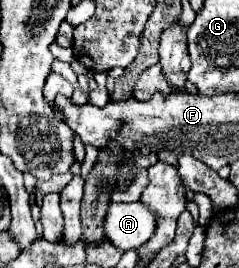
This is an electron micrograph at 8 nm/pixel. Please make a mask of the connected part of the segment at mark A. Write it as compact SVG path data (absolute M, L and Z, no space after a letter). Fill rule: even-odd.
M140 201L110 203L104 221L104 235L120 251L138 249L152 237L154 229L156 229L156 215Z

